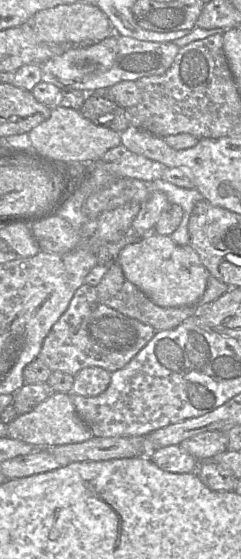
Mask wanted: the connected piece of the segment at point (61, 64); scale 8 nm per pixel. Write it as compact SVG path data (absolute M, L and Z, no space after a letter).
M113 33L86 46L72 46L62 55L41 65L41 80L60 89L72 88L91 92L110 88L121 81L137 81L143 77L164 74L172 65L179 47L171 43L140 41Z

